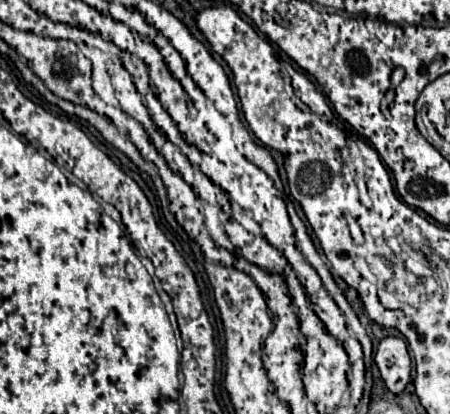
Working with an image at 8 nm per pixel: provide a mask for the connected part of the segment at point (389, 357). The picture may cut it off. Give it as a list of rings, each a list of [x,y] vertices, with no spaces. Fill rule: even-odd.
[[[386,337],[376,349],[376,365],[382,373],[386,387],[392,393],[402,393],[410,381],[412,361],[408,347],[400,337]]]

